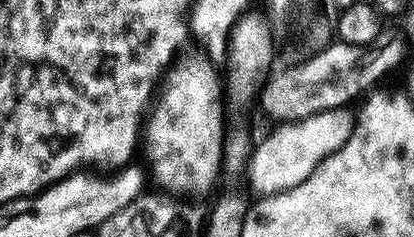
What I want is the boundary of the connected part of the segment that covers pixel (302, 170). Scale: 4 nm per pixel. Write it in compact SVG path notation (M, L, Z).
M349 109L329 110L308 116L299 122L284 122L275 125L274 131L253 147L248 163L250 186L258 196L282 194L285 190L296 188L320 165L332 152L336 152L346 143L354 130L355 115Z

